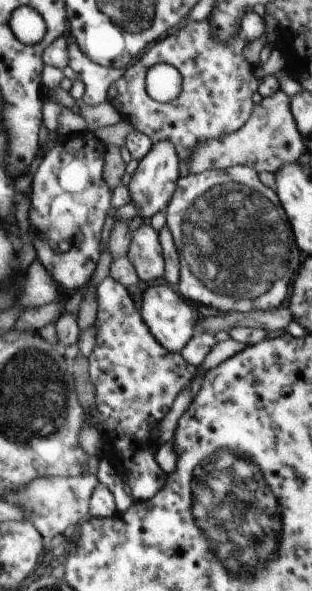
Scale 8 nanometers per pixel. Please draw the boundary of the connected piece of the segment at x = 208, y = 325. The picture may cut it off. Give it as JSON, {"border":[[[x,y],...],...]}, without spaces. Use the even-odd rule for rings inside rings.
{"border":[[[279,306],[271,312],[249,312],[249,314],[223,314],[223,316],[211,316],[195,322],[195,334],[211,334],[217,332],[229,332],[233,328],[253,328],[253,330],[265,330],[265,332],[281,332],[287,328],[287,324],[293,320],[293,314],[287,306]]]}

